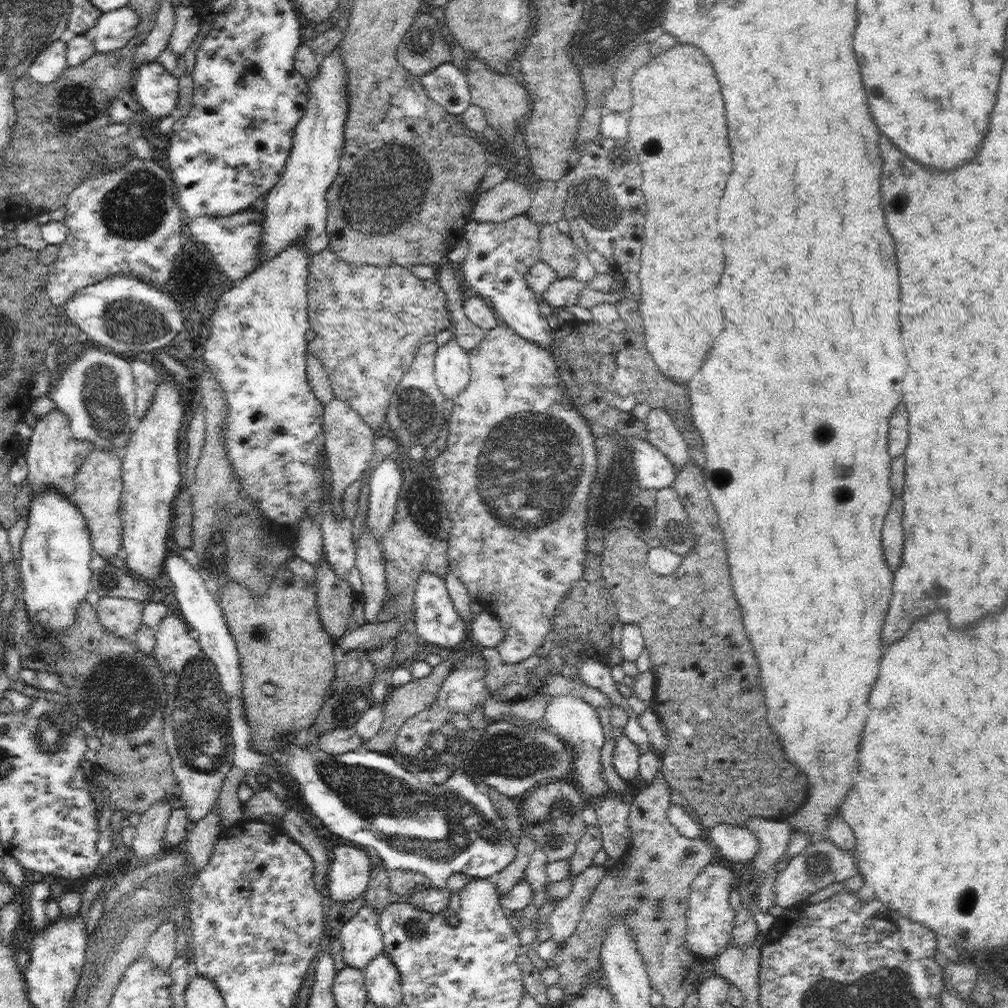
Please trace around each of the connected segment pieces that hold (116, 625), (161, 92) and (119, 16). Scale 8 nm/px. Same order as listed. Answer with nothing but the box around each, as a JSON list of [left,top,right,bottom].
[[95,597,144,639],[133,64,179,120],[92,5,139,54]]

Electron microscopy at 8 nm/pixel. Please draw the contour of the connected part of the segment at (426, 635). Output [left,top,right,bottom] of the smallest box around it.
[412,572,469,652]

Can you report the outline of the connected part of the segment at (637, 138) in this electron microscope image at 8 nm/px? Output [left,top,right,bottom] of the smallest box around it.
[627,42,732,384]

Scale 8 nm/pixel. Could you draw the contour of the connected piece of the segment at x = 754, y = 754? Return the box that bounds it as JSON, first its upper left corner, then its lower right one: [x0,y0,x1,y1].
[602,458,808,828]

